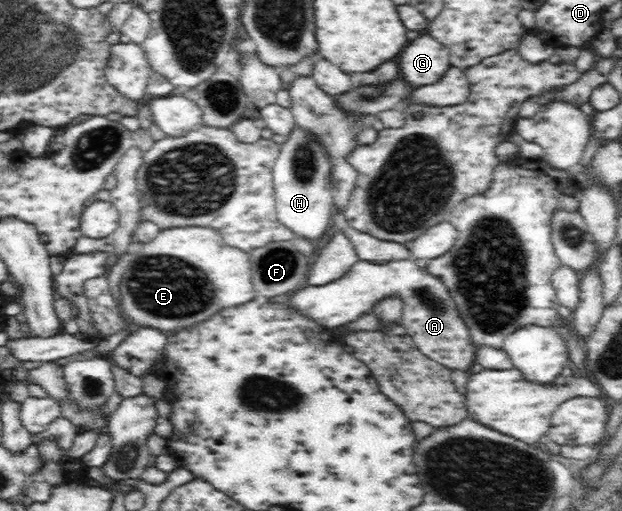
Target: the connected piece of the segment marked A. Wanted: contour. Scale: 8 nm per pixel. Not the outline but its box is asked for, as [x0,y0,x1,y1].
[286,259,475,372]

